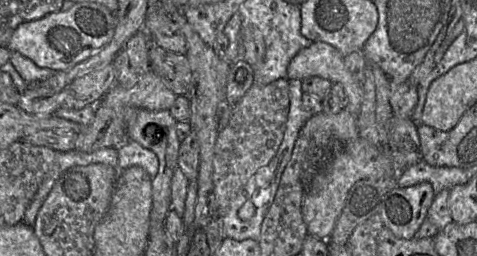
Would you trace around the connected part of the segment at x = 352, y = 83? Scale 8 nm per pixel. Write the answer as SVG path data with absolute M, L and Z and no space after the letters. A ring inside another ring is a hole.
M313 42L302 48L291 59L287 79L321 77L340 84L346 94L353 114L359 112L363 90L355 76L347 69L344 55L335 47L324 42Z

